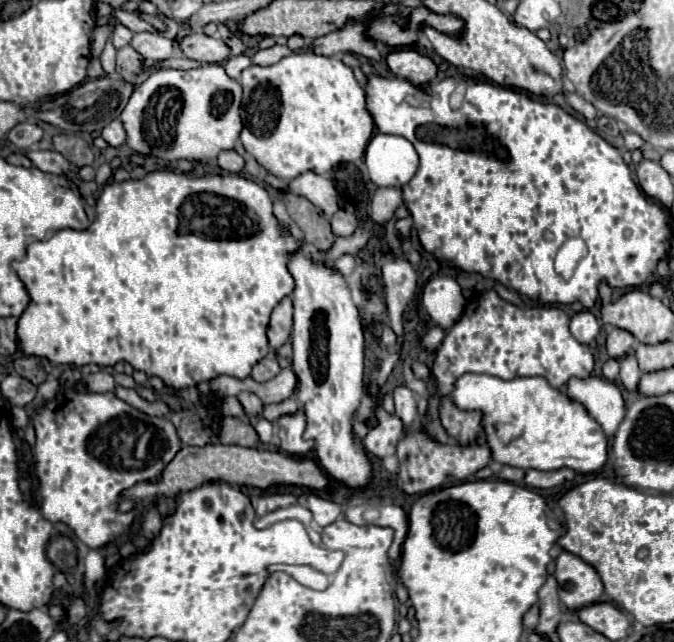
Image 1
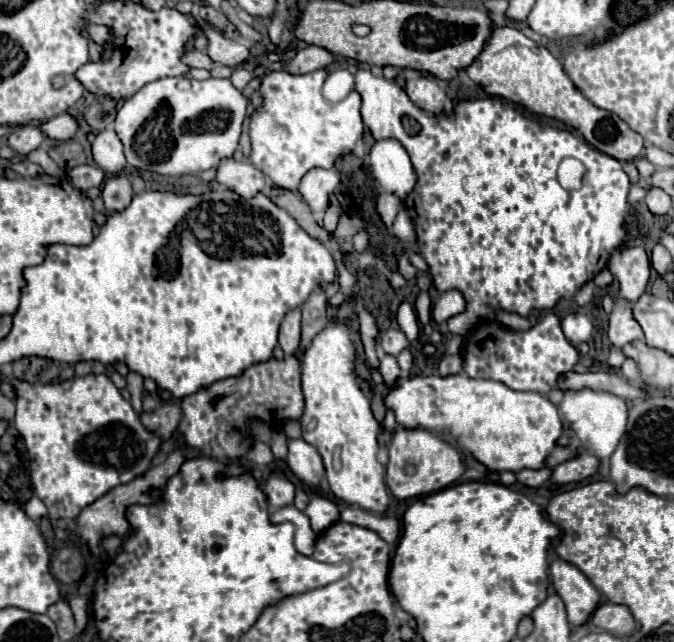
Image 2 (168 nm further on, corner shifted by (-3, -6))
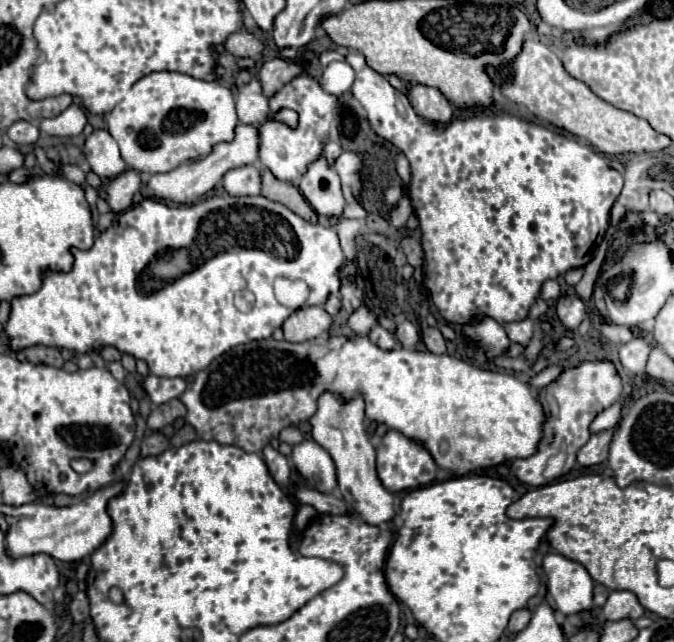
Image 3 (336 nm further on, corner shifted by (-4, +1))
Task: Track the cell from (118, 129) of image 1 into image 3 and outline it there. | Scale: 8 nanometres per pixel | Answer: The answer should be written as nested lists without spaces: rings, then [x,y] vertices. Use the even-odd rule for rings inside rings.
[[[107,129],[93,131],[83,147],[83,155],[93,173],[101,179],[113,179],[115,175],[125,171],[125,159],[117,147],[117,141],[109,135]]]

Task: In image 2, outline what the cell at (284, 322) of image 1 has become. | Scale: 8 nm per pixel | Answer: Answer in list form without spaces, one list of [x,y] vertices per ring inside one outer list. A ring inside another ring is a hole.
[[[292,310],[284,316],[280,324],[280,338],[278,344],[284,350],[284,354],[294,354],[300,348],[300,310]]]

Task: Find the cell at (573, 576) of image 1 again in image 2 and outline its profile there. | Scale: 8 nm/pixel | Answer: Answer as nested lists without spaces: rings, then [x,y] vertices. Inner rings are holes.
[[[554,560],[550,566],[550,578],[556,594],[564,600],[568,622],[572,626],[582,626],[594,614],[600,604],[600,592],[592,582],[572,564],[564,560]]]

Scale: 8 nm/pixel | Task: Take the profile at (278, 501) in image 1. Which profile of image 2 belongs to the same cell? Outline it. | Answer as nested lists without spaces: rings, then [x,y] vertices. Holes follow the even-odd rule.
[[[272,472],[264,484],[264,492],[268,496],[268,504],[272,506],[286,506],[294,502],[294,484],[286,480],[280,472]]]

